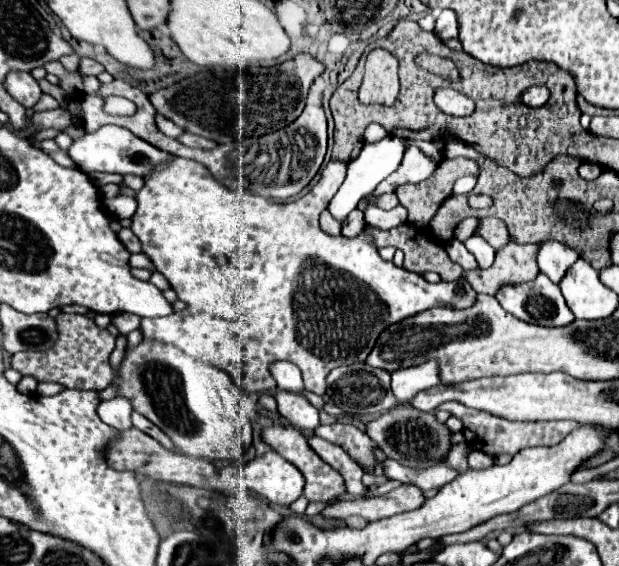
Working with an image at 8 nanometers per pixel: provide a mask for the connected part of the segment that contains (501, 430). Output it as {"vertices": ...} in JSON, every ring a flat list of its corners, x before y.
{"vertices":[[444,402,440,404,436,410,446,410,452,416,460,418,464,428,462,434,468,442,468,446,482,450,490,456,500,456,500,454,516,454,522,448,528,446,556,446,558,442,562,442,562,438,566,438,566,434,570,434,572,430,580,428,578,422,568,422,568,420,552,420,552,422,512,422,488,412,480,412,480,410,472,410,460,402]]}

